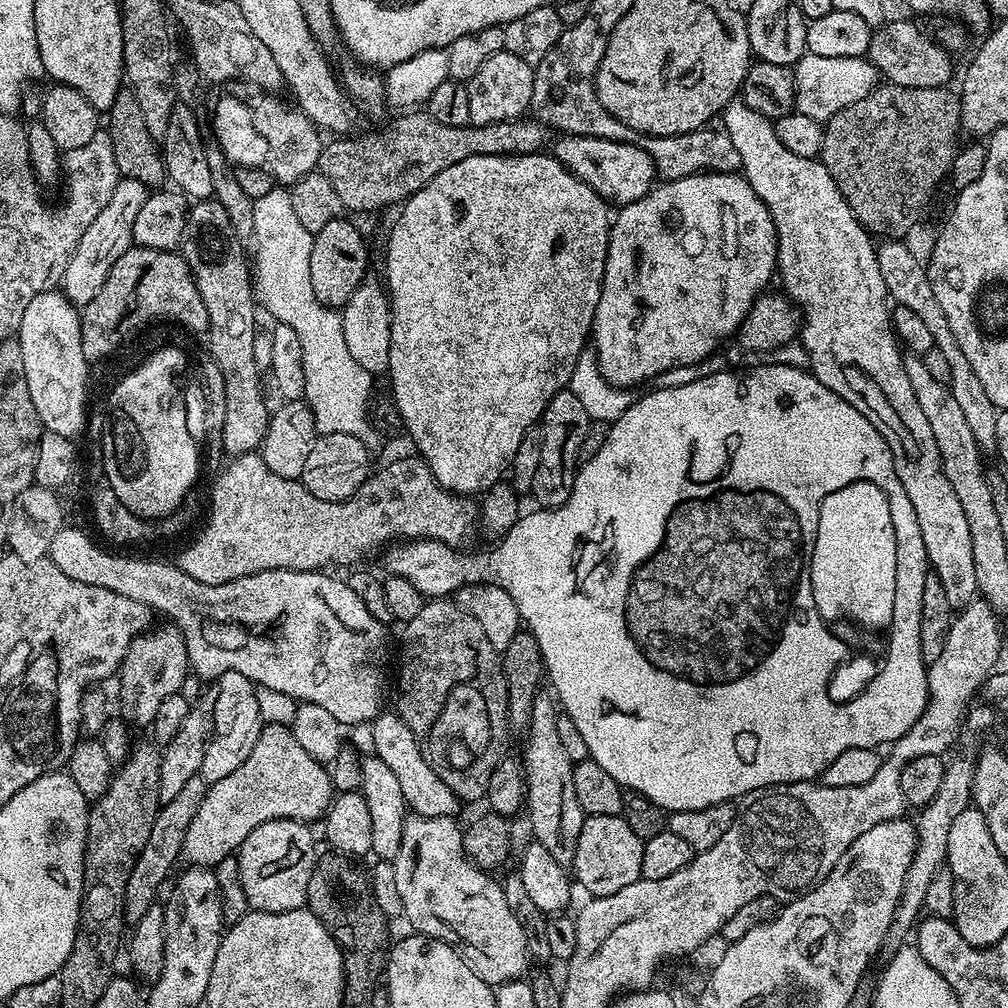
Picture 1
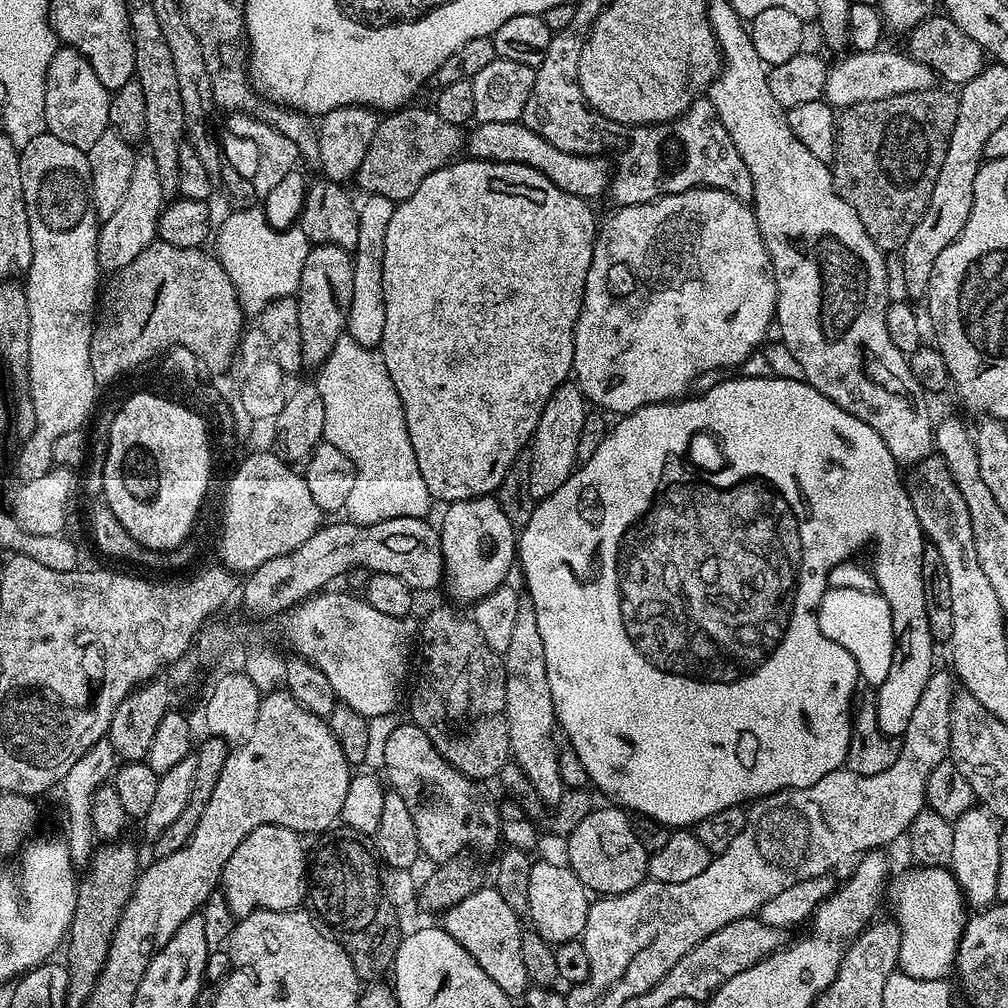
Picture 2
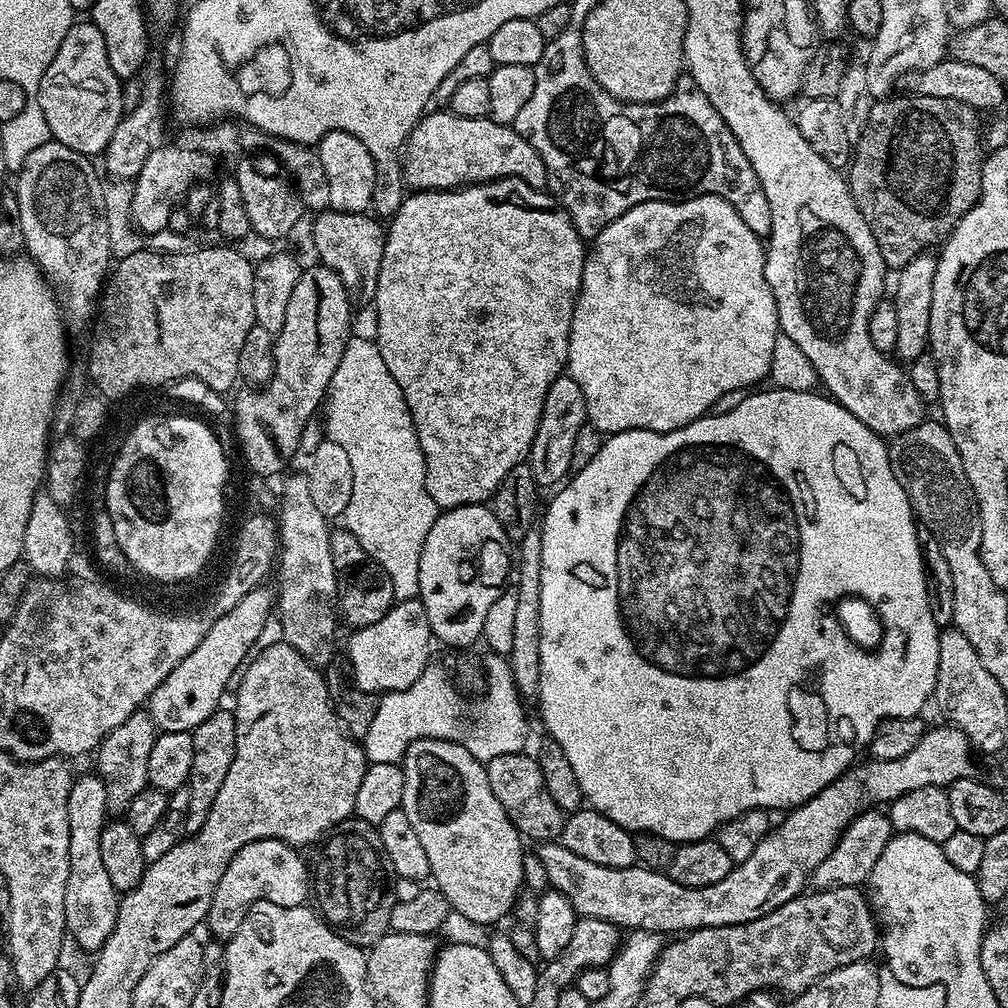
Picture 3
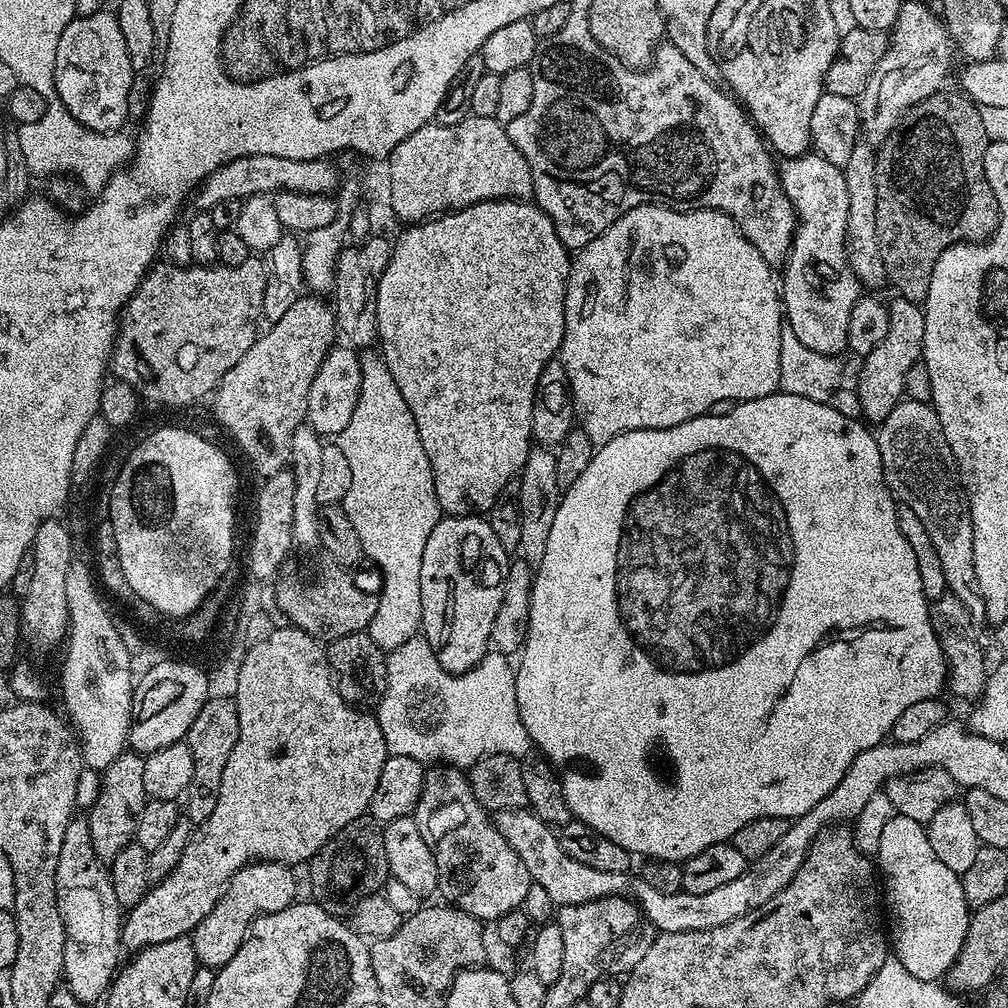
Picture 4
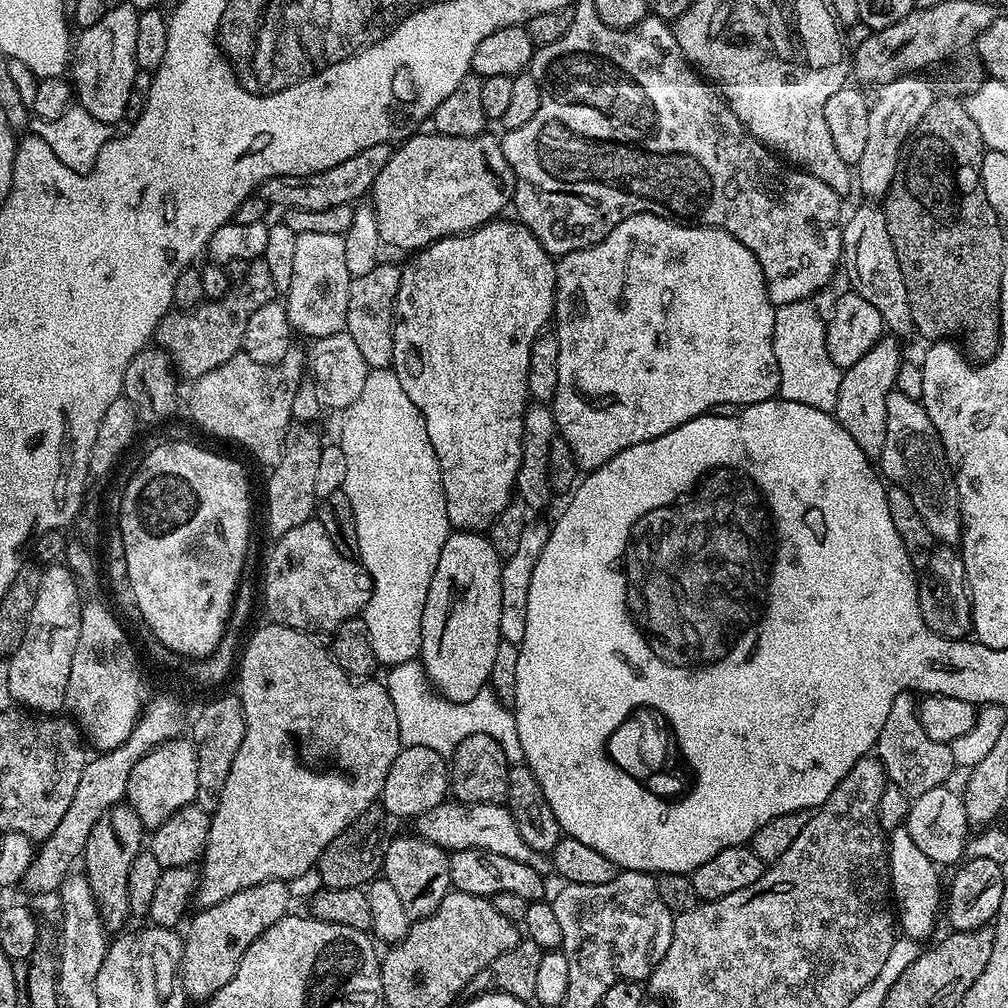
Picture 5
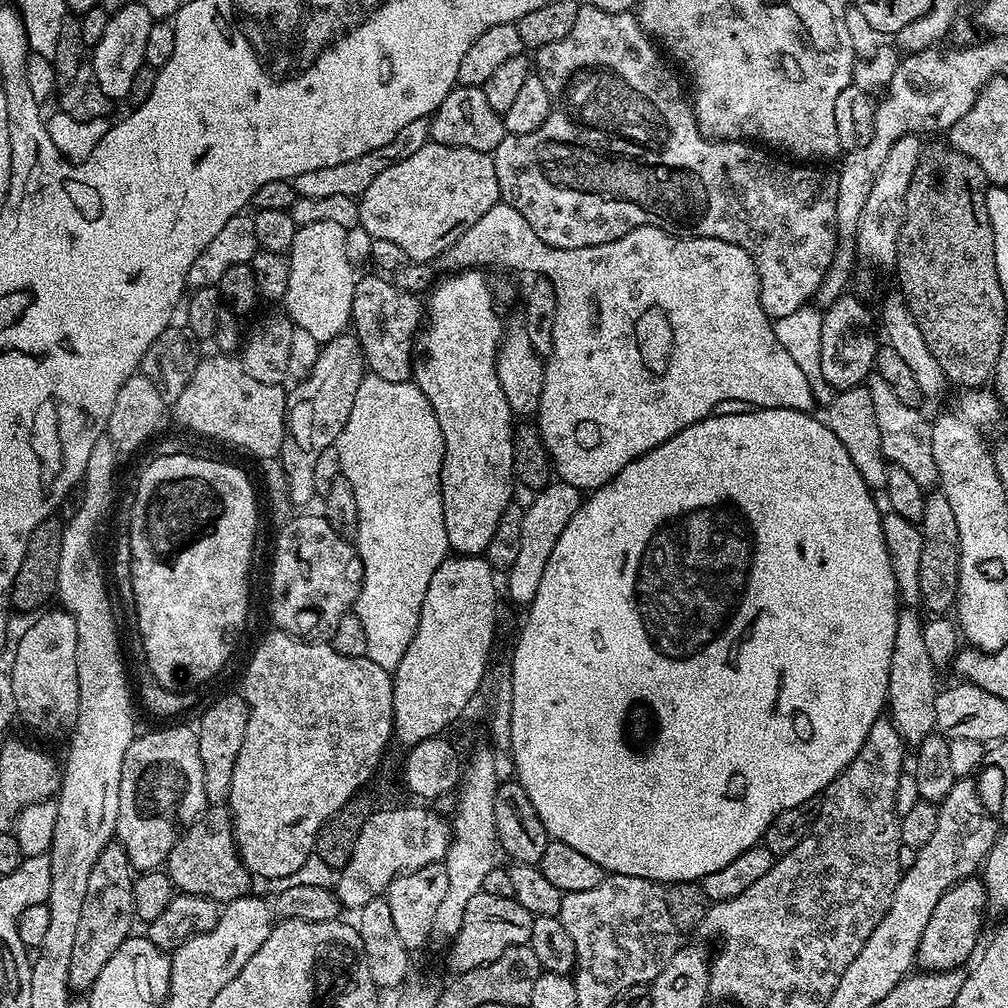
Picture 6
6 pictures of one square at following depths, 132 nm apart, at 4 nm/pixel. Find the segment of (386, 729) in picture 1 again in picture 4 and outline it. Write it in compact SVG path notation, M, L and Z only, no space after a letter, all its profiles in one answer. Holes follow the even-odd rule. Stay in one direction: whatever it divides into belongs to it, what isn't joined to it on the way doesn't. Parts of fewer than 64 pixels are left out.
M453 766L429 767L424 773L422 794L416 803L414 815L418 831L422 833L426 846L430 846L430 854L434 854L434 862L438 866L436 886L439 895L444 895L441 897L451 907L461 908L481 922L494 922L502 918L502 914L517 911L523 905L526 890L530 890L533 883L530 874L522 858L514 854L510 842L498 834L495 823L490 822L489 813L475 800L468 777L461 769Z

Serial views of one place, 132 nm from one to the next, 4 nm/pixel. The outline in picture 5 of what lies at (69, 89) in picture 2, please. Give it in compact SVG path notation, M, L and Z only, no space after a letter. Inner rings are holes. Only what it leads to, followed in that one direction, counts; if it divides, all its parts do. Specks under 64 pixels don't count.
M130 2L108 10L97 25L83 29L72 50L73 89L79 102L92 117L115 125L125 119L128 96L132 90L137 66L135 41L138 39L139 11Z

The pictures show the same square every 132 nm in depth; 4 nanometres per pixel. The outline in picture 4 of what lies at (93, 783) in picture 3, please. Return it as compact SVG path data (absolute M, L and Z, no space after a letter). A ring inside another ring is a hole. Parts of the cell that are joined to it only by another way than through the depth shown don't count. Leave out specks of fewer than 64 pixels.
M74 816L66 826L55 874L55 900L58 902L58 912L62 917L63 930L66 932L62 970L65 987L68 987L85 1006L92 1006L107 995L118 970L118 956L122 953L120 931L123 928L124 916L118 898L115 897L111 875L94 851L87 817Z

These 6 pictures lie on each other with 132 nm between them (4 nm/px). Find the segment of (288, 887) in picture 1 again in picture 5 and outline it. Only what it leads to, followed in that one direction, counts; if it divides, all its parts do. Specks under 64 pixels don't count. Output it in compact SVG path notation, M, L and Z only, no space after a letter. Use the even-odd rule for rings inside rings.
M283 880L258 882L258 886L250 886L246 890L238 890L238 894L230 894L222 902L209 908L200 908L197 916L187 921L189 932L183 937L184 953L180 959L180 977L184 987L184 995L189 1001L207 1002L238 970L246 950L263 932L270 930L274 922L289 915L288 903L294 897L288 891Z

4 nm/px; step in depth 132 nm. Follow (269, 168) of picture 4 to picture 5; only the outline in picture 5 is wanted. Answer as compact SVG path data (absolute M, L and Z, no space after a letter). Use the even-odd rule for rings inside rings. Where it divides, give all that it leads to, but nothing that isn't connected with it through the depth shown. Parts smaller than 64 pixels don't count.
M382 142L378 146L370 146L370 150L362 150L362 154L354 154L354 158L346 158L346 162L338 162L338 166L330 166L330 170L322 170L309 176L275 176L260 185L258 194L270 206L276 204L280 210L297 208L298 210L330 210L330 206L342 206L360 202L371 193L374 178L382 174L382 166L390 162L393 145Z

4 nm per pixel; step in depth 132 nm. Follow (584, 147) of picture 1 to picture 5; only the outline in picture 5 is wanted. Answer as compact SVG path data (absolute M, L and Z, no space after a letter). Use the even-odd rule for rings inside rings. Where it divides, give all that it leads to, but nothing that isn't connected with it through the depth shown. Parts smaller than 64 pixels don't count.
M427 130L421 136L409 135L393 151L390 162L382 166L382 174L374 178L370 193L370 203L374 217L377 218L378 234L385 245L401 248L407 254L438 242L443 236L461 236L464 232L473 232L484 224L497 219L504 207L512 204L512 195L516 189L514 170L502 154L502 146L494 135L481 134L470 138L450 138L435 130Z

